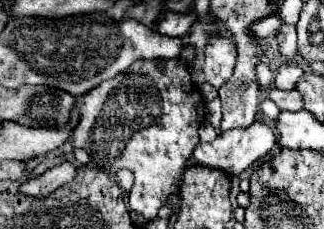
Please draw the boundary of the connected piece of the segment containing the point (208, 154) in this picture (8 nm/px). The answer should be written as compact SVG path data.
M255 121L251 123L249 127L237 127L233 131L225 131L221 137L217 137L213 143L207 143L207 145L199 145L195 149L195 159L199 165L205 165L205 167L213 167L213 169L223 169L223 171L229 171L233 175L239 175L243 169L247 169L251 163L255 163L257 159L261 159L263 155L267 155L273 147L275 147L277 139L275 139L275 133L273 129L267 125L267 123L261 123L261 121Z

